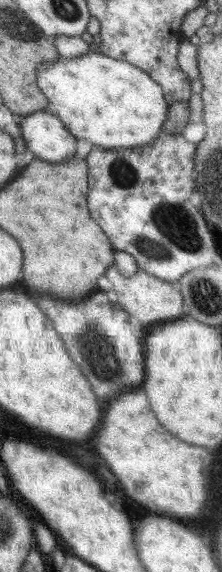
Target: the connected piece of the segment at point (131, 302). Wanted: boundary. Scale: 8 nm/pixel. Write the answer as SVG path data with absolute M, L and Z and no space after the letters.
M114 264L106 273L105 279L106 285L117 293L117 302L122 309L137 317L146 329L150 325L154 325L154 323L172 319L177 320L178 317L182 318L184 315L182 305L185 303L185 298L180 292L179 286L162 281L154 277L154 274L146 273L142 268L138 268L138 273L136 274L125 276L118 271L118 266Z

